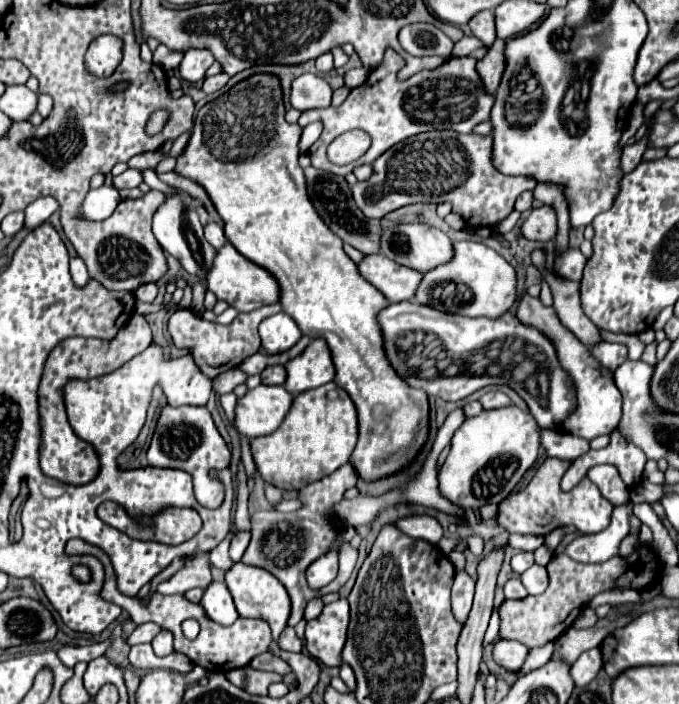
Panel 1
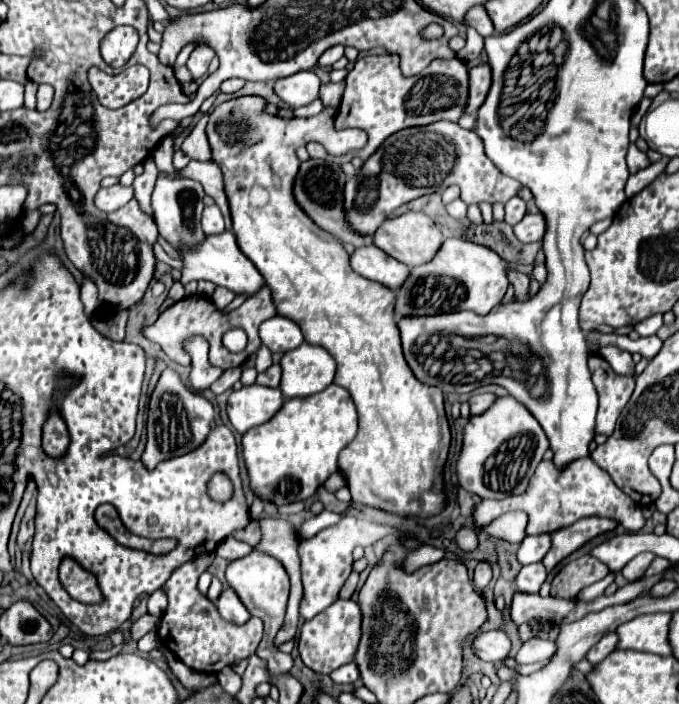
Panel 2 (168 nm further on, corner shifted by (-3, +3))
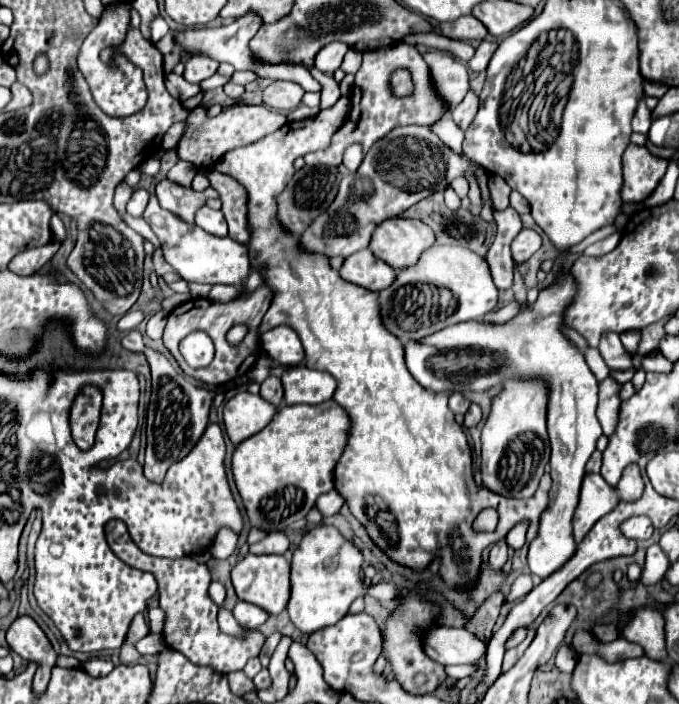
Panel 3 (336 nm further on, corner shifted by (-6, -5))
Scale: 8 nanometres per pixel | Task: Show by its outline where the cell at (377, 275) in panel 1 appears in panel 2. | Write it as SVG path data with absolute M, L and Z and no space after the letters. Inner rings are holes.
M376 245L354 249L354 253L350 255L350 267L358 275L370 281L378 281L390 289L400 287L410 271L408 267L404 267L404 263L392 259L390 255L384 255L384 251L380 251Z

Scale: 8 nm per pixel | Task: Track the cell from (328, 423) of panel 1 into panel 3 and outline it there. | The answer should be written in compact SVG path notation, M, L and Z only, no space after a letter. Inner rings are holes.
M337 401L319 403L319 407L287 407L283 405L273 421L241 445L237 445L233 453L233 477L237 483L237 489L243 497L247 515L251 519L253 527L265 529L265 531L283 531L287 525L303 519L311 507L315 507L315 501L323 495L335 489L333 485L333 469L347 445L349 439L349 415Z

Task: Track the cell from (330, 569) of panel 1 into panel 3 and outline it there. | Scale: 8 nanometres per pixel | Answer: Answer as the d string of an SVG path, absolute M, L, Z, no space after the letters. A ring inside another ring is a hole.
M317 525L315 529L311 529L301 539L299 547L293 551L293 561L291 561L291 599L287 611L293 625L301 633L311 635L313 631L333 625L341 617L345 617L349 605L359 595L370 595L380 601L396 597L397 590L393 584L363 585L359 577L361 565L363 565L363 551L353 541L347 541L335 527Z

